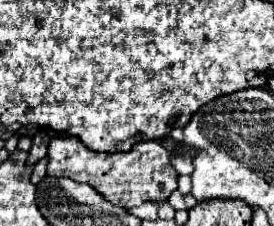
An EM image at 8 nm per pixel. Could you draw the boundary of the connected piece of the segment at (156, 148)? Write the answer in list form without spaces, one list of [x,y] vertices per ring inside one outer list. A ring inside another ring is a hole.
[[[57,136],[49,140],[47,152],[47,176],[65,176],[75,182],[85,182],[93,186],[103,198],[121,208],[135,208],[143,202],[163,202],[173,190],[177,190],[177,170],[171,164],[171,150],[163,146],[161,140],[137,142],[129,152],[93,152],[83,146],[81,140],[73,136]]]

